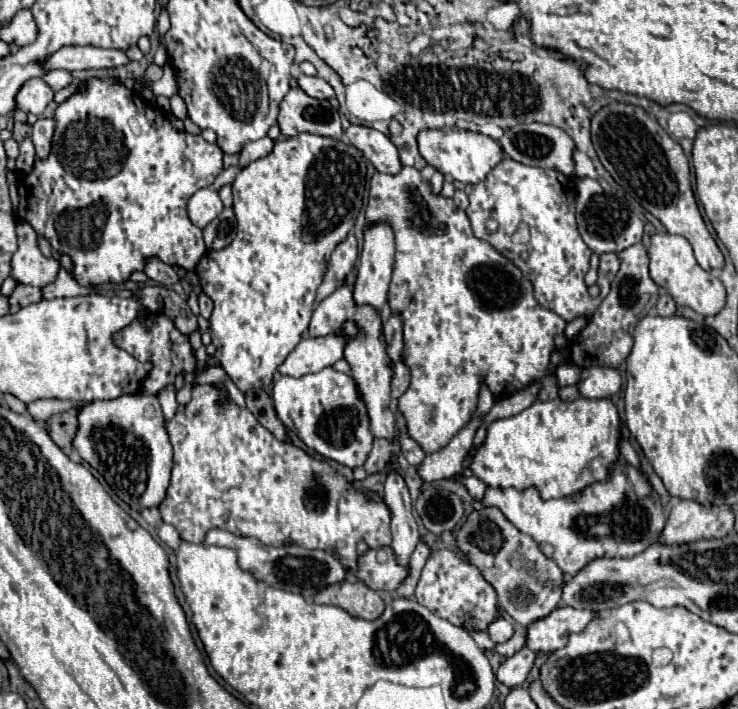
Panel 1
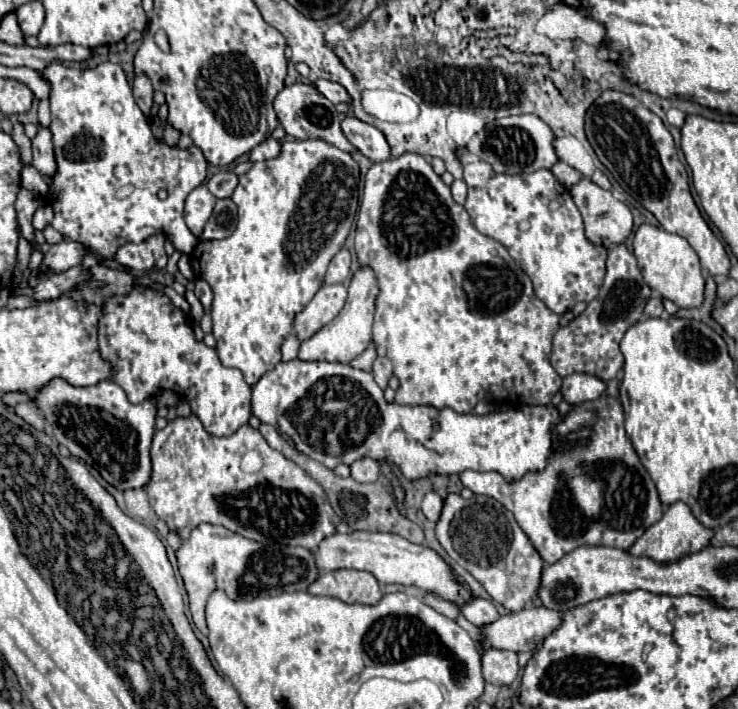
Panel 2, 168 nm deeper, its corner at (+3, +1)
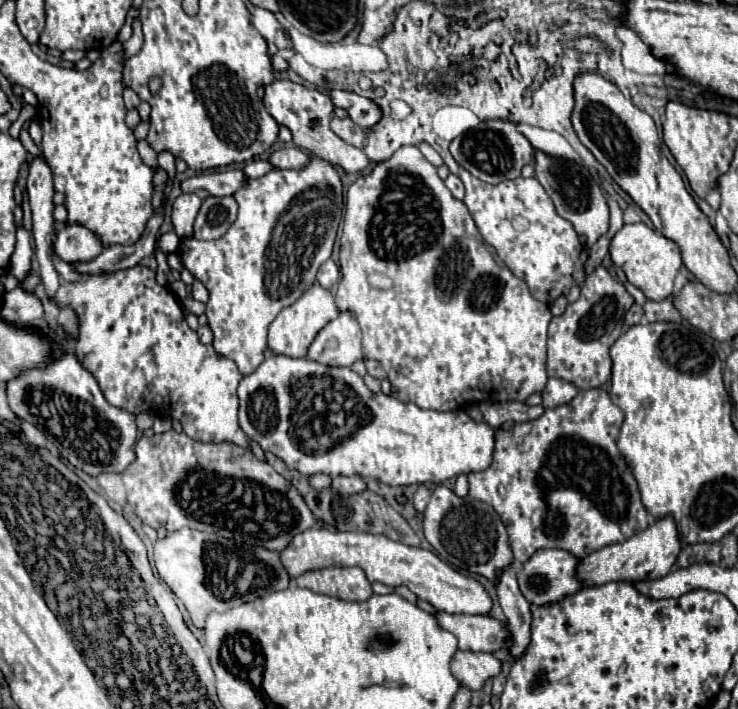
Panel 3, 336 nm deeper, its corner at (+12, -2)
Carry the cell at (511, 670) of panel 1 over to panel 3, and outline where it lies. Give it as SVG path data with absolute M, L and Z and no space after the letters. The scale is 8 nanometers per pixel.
M456 651L450 667L452 675L470 691L480 691L490 677L500 673L500 661L492 653Z

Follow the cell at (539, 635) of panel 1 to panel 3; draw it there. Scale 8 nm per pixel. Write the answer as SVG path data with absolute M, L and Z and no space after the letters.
M438 611L434 617L442 629L448 629L458 639L460 649L492 653L508 639L506 625L488 615L450 615Z

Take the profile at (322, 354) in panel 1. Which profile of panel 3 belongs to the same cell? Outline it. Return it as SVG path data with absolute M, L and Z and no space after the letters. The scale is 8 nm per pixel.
M346 311L340 313L316 335L306 357L322 365L350 367L352 363L364 359L360 341L360 327L352 313Z

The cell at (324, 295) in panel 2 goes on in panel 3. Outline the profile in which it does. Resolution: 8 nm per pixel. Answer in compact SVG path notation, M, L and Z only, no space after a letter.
M318 283L312 285L312 289L308 289L294 305L282 309L278 313L278 317L272 321L270 325L270 335L268 335L268 347L276 353L276 355L288 355L288 357L304 357L308 347L312 345L314 337L318 335L318 331L328 325L332 319L338 317L338 309L334 303L334 297L328 289L322 289Z

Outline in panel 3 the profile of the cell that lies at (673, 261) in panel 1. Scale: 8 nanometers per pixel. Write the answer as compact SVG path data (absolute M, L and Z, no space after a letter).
M622 225L622 229L616 231L610 241L610 257L614 265L618 265L626 273L628 283L636 285L646 295L646 299L662 301L674 293L674 277L682 267L680 249L674 241L666 239L662 233L656 233L648 225Z

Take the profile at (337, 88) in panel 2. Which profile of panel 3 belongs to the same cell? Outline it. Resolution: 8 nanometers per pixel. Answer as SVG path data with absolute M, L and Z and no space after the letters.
M340 89L328 91L328 95L336 107L342 107L350 113L350 119L358 127L362 127L364 133L370 133L372 127L382 119L382 109L372 99L360 97L350 91L340 91Z

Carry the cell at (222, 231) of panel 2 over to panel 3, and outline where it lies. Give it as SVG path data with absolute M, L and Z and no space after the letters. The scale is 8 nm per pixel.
M206 197L194 221L196 239L220 239L236 221L238 203L234 197Z

